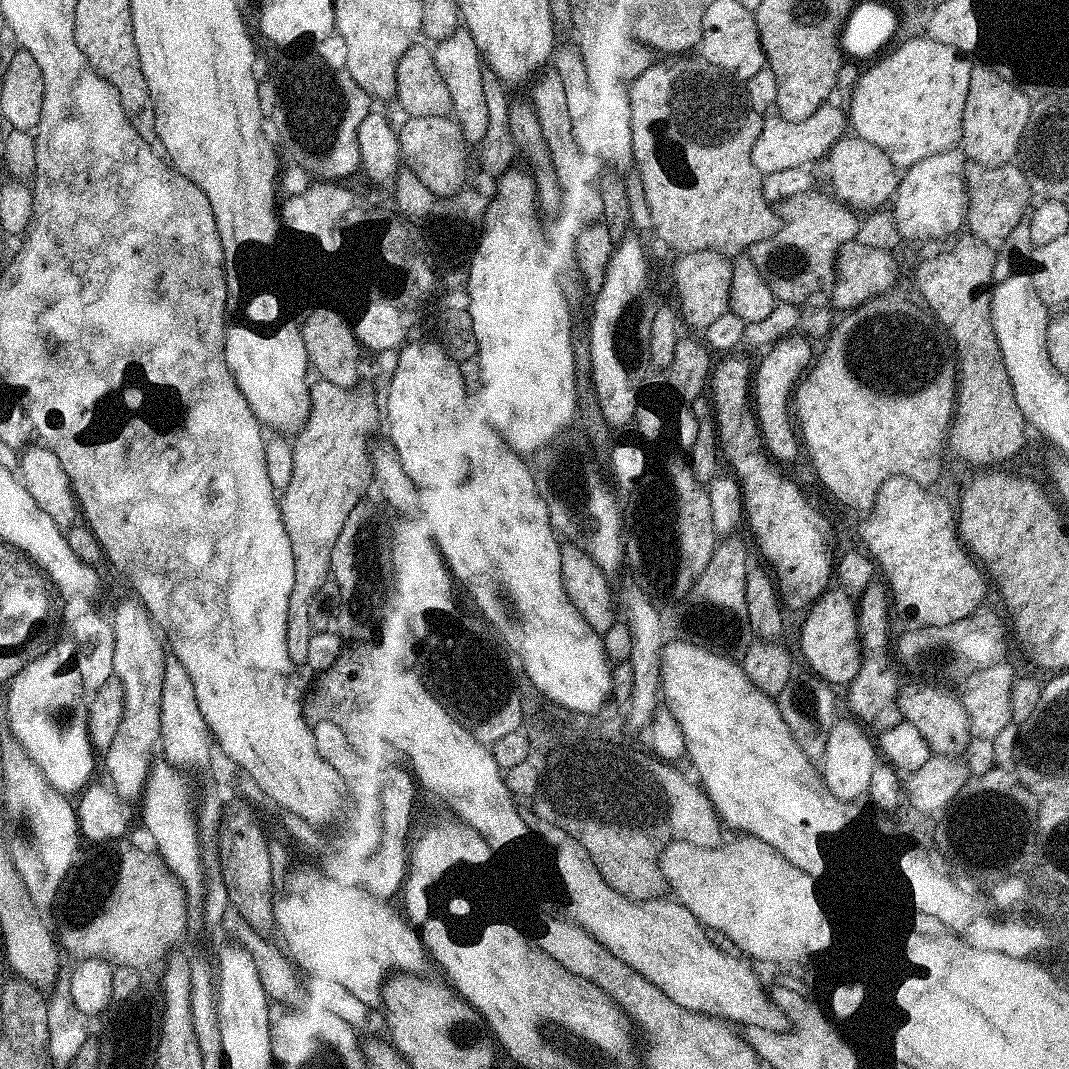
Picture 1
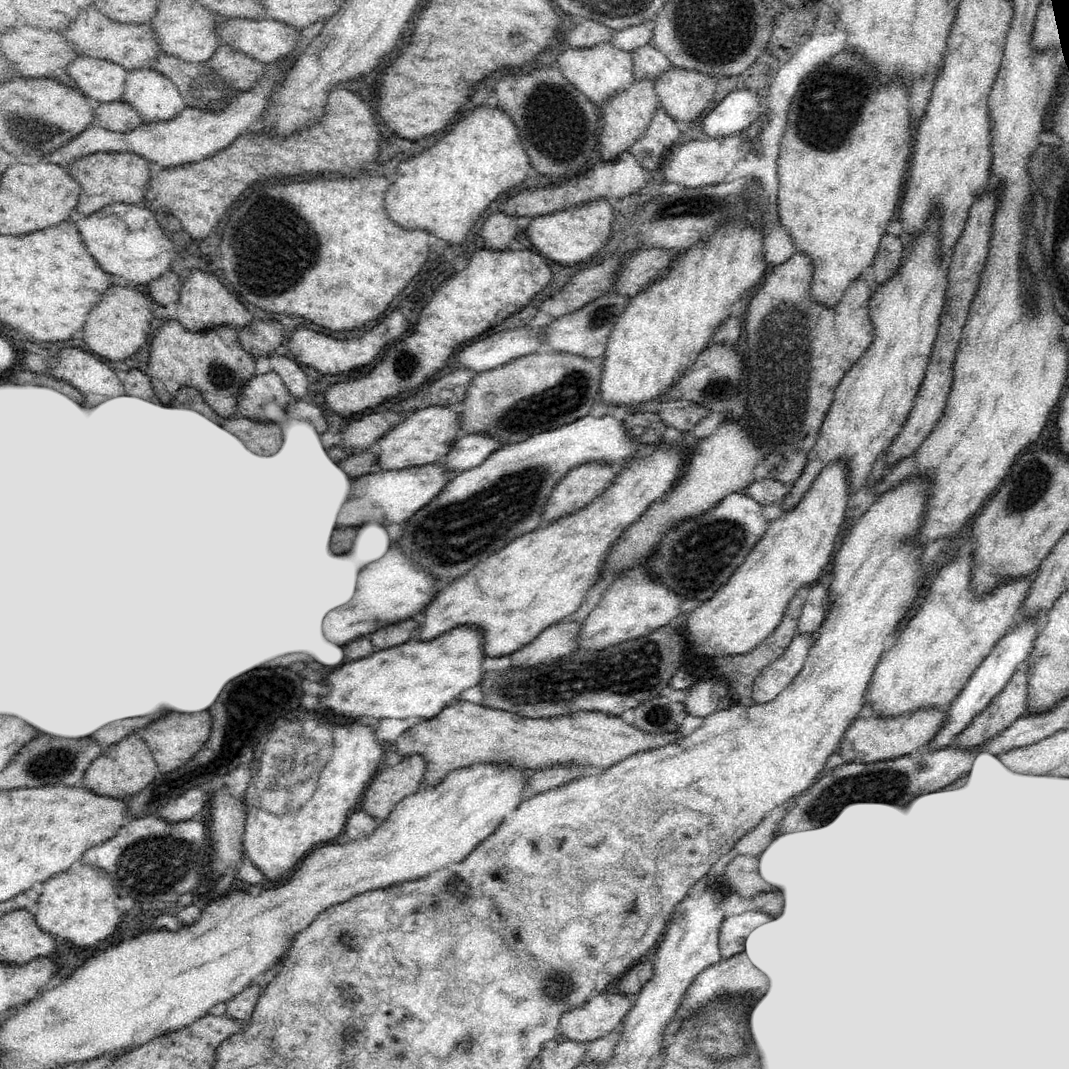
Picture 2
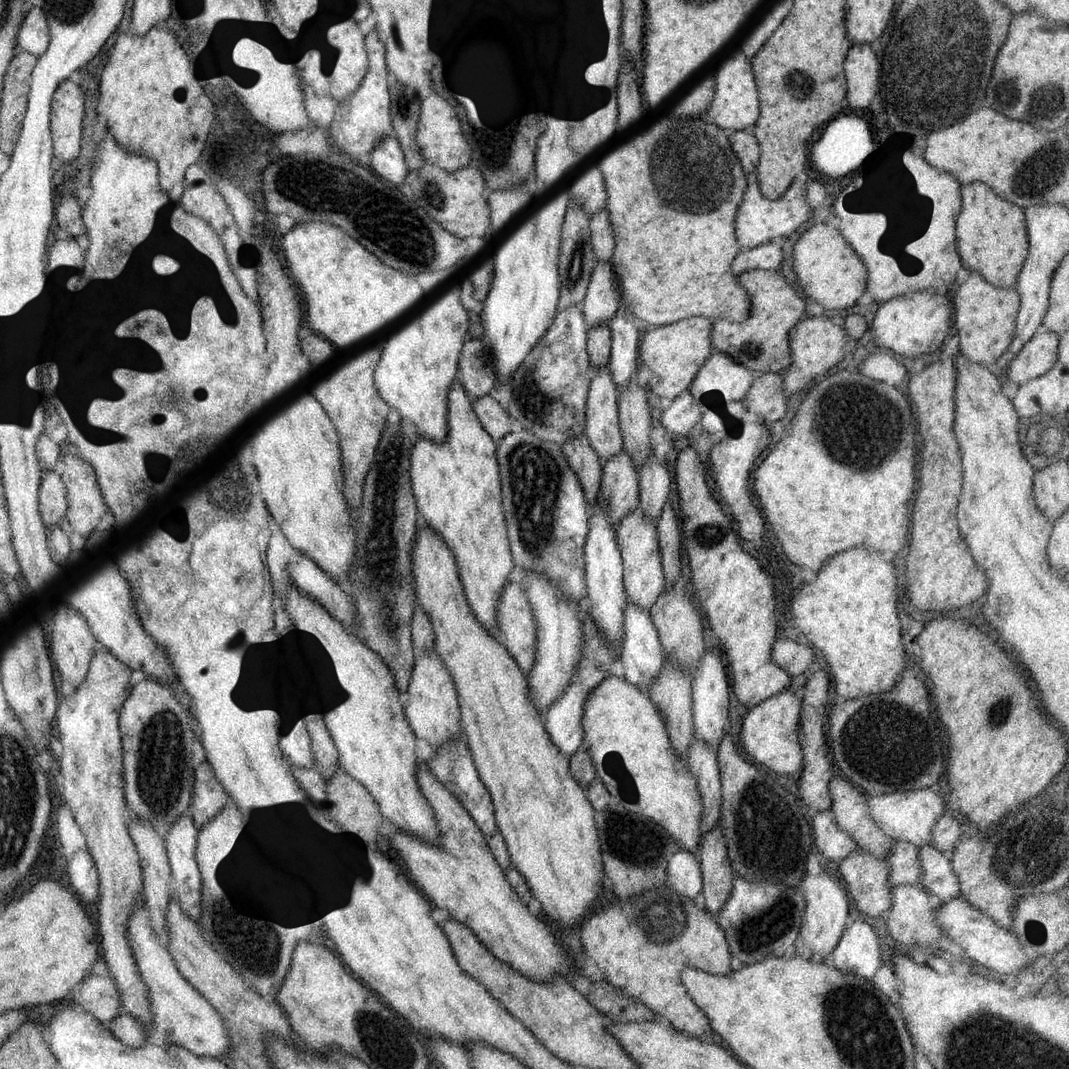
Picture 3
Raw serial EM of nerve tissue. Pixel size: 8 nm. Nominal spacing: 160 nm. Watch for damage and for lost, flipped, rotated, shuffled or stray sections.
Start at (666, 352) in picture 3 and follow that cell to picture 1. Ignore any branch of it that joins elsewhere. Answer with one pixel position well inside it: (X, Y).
(704, 278)

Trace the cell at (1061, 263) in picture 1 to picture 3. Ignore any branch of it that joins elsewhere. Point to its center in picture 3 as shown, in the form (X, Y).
(1053, 395)

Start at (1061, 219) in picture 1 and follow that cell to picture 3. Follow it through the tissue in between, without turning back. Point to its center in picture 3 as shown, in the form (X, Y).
(1042, 353)

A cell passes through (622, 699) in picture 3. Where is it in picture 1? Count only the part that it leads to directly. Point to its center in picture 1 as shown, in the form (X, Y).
(759, 780)

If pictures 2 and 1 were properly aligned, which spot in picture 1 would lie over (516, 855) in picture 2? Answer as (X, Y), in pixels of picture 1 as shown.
(227, 441)

